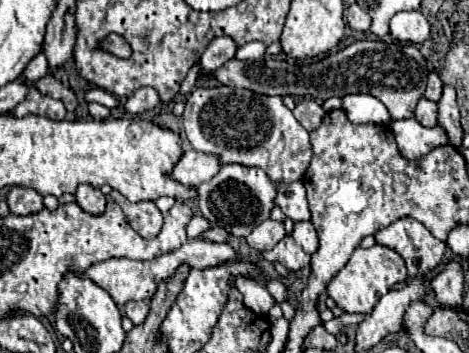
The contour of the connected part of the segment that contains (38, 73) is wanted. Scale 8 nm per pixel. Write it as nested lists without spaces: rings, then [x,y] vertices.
[[[38,53],[26,67],[26,71],[22,73],[22,77],[28,81],[28,83],[36,83],[40,77],[44,77],[48,73],[48,61],[44,57],[44,53]]]

